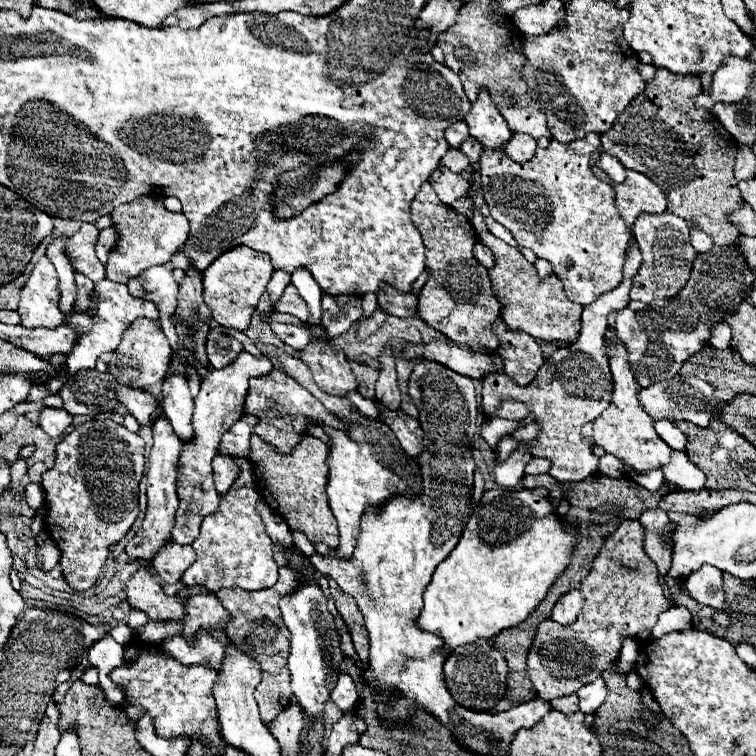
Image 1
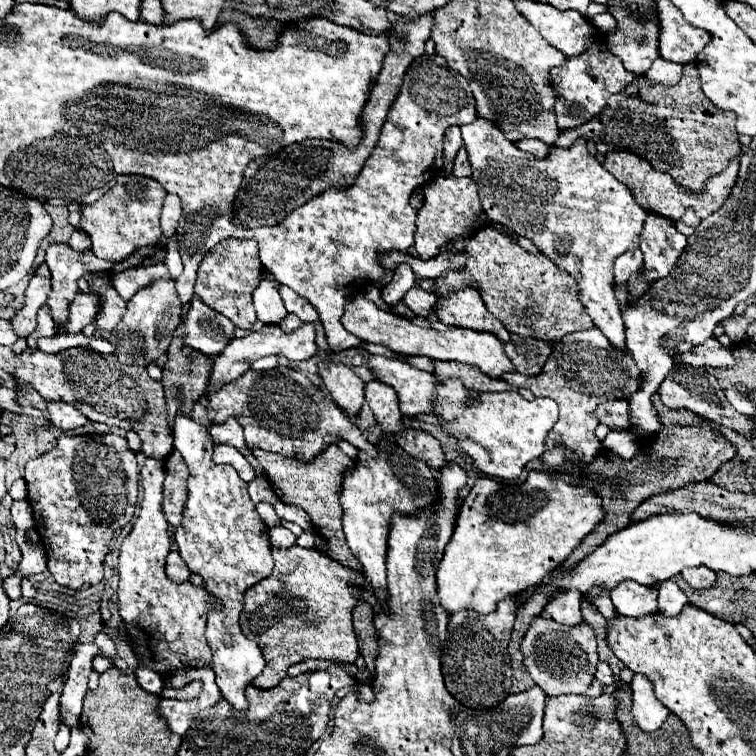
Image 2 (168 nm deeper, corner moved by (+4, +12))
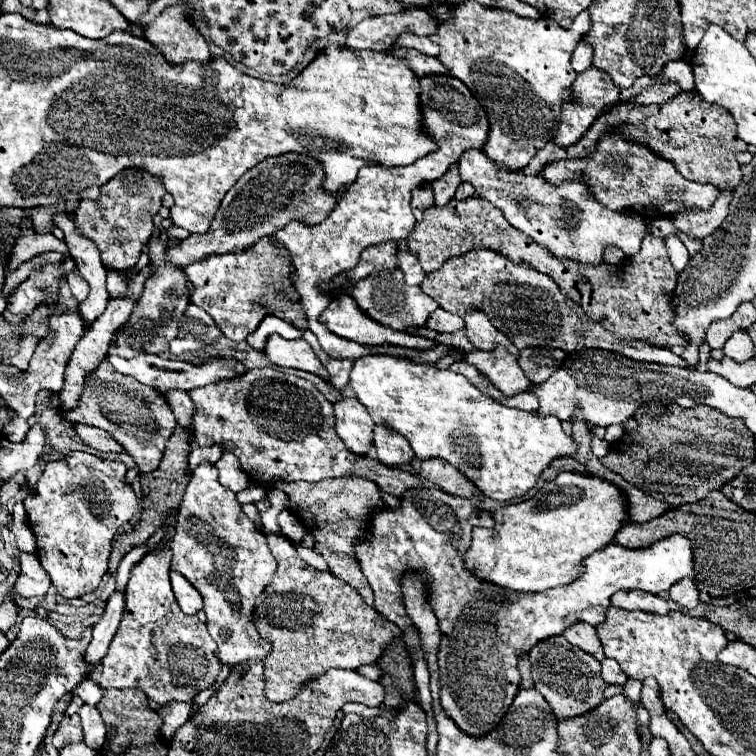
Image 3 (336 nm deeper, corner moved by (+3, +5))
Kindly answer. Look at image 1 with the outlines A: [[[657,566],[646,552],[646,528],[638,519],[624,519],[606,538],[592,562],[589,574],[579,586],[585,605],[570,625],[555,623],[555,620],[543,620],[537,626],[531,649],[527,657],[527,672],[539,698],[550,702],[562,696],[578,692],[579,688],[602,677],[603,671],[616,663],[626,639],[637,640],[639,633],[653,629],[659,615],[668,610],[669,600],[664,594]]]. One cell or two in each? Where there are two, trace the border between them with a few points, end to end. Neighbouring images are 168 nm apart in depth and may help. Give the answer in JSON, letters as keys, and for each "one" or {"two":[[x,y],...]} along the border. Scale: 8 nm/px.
{"A":"one"}

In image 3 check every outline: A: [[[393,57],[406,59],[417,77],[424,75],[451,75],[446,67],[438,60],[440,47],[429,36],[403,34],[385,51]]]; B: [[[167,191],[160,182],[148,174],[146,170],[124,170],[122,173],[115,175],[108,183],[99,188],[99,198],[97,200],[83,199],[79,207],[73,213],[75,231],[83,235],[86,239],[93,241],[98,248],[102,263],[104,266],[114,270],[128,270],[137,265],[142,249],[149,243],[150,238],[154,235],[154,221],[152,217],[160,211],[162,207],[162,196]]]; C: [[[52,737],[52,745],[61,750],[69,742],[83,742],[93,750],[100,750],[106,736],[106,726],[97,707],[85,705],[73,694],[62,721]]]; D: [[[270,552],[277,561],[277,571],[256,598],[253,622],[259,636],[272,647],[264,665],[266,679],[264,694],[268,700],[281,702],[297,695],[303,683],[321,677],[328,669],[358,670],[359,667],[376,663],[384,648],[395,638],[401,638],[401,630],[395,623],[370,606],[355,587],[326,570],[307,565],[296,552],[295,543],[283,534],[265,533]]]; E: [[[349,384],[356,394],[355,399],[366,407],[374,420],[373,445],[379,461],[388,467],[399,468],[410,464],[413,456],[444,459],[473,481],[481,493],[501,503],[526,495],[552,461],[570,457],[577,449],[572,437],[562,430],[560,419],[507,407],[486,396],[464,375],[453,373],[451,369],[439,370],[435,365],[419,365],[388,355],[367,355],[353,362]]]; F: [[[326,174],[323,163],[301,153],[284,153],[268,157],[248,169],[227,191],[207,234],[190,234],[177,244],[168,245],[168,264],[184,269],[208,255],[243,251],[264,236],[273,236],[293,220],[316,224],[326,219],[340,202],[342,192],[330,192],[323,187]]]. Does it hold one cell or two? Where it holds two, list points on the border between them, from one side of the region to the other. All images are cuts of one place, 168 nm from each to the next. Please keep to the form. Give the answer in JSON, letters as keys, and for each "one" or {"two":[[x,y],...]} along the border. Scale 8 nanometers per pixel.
{"A":{"two":[[394,46],[415,48],[423,54],[436,56]]},"B":"one","C":{"two":[[82,703],[78,713],[83,741]]},"D":"one","E":{"two":[[375,424],[382,423],[397,430],[407,440],[415,455]]},"F":"one"}

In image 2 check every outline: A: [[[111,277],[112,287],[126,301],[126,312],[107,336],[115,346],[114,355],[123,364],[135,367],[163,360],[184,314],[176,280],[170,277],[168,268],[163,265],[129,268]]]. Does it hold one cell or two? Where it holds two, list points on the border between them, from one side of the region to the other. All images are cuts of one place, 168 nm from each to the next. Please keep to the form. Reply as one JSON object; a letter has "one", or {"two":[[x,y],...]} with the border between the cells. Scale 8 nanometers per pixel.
{"A":{"two":[[169,277],[151,281],[146,286],[141,287],[126,301]]}}

